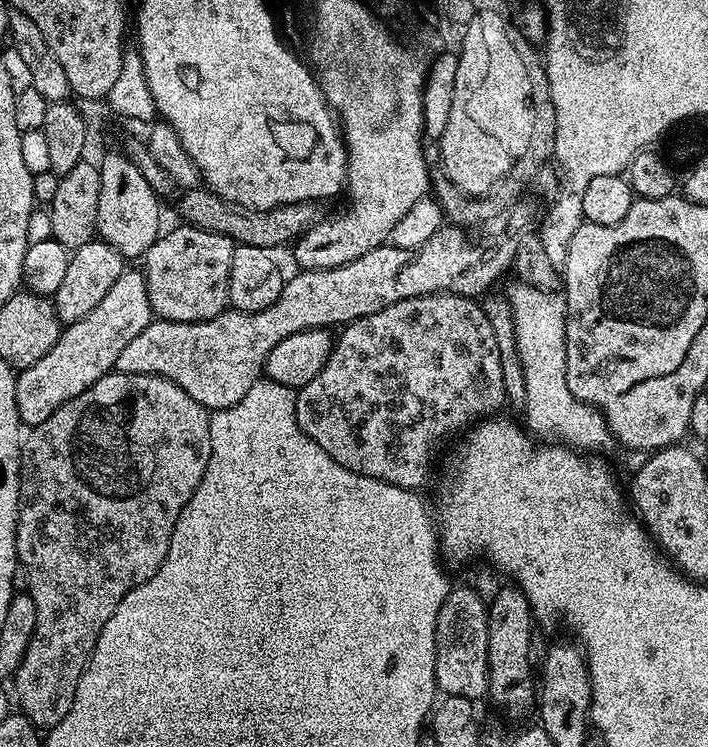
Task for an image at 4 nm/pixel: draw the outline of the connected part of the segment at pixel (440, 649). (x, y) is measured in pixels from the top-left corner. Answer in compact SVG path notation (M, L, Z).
M467 586L467 588L453 587L448 593L446 602L442 602L442 610L438 610L438 618L436 619L436 686L444 696L461 696L462 698L466 698L467 700L471 700L473 702L479 701L479 696L482 696L482 698L488 696L488 605L482 602L481 598L476 593L475 588L472 586Z

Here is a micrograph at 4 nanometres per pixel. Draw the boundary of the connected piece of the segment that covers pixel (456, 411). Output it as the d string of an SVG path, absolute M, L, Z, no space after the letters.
M432 292L428 295L410 297L388 304L382 310L378 310L369 316L363 316L350 324L345 324L339 329L332 345L326 366L318 370L318 374L306 382L304 388L296 392L296 421L301 430L310 437L334 462L346 466L346 470L357 472L370 478L378 478L390 482L399 488L409 490L421 490L428 484L432 476L432 463L436 460L436 447L443 440L451 438L455 432L463 430L467 424L475 425L477 422L487 421L495 417L500 407L505 407L507 401L506 387L502 380L502 365L499 358L498 345L495 342L493 327L489 319L483 314L479 303L473 297L456 295L453 292Z

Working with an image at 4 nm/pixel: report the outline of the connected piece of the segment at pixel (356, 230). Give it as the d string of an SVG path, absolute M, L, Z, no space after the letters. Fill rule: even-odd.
M419 107L400 112L388 128L372 128L372 152L349 152L346 190L352 194L352 205L329 224L317 222L295 241L296 260L304 270L337 268L389 239L398 220L416 202L427 197L428 163L426 156L416 156L416 132L422 128Z

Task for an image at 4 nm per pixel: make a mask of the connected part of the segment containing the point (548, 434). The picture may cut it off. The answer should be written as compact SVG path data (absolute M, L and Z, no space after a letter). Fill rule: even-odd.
M532 287L522 288L521 292L509 291L507 297L513 308L517 350L525 372L526 396L522 415L528 419L527 431L533 437L541 436L544 439L541 441L559 442L572 450L583 450L585 453L600 452L603 448L610 447L611 444L614 444L614 437L608 430L608 421L604 419L604 413L592 407L591 404L583 404L578 398L574 398L566 382L566 346L568 343L566 342L566 309L563 295L559 297L543 296Z

